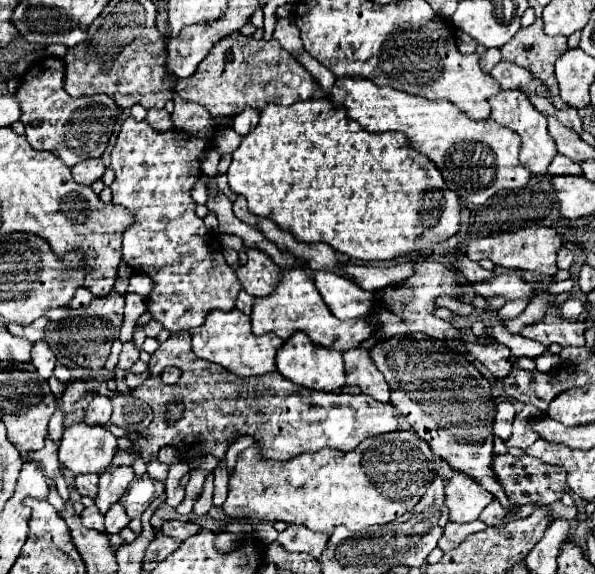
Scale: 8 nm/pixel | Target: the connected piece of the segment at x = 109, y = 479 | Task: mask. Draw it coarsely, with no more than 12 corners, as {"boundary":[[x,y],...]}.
{"boundary":[[133,469],[99,475],[95,505],[103,515],[133,479]]}

